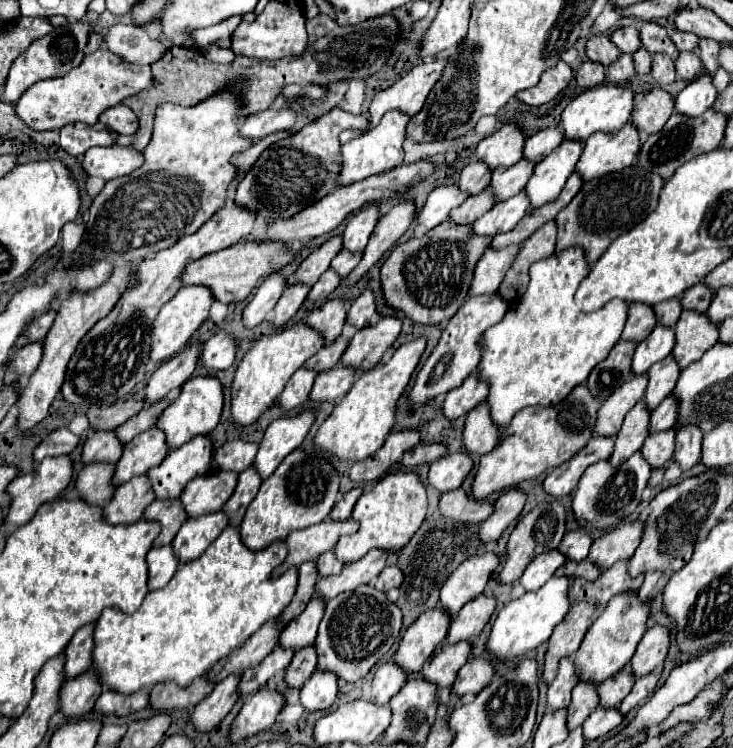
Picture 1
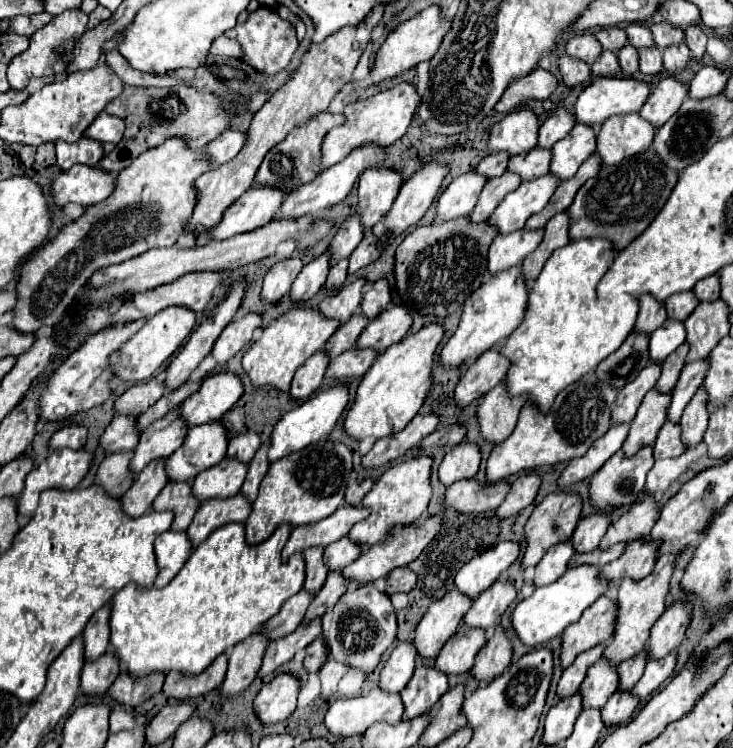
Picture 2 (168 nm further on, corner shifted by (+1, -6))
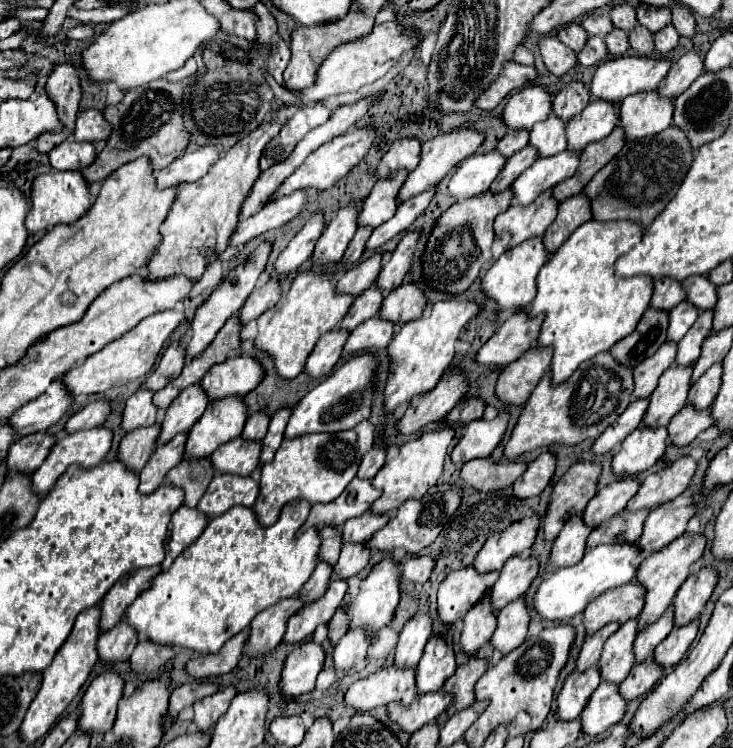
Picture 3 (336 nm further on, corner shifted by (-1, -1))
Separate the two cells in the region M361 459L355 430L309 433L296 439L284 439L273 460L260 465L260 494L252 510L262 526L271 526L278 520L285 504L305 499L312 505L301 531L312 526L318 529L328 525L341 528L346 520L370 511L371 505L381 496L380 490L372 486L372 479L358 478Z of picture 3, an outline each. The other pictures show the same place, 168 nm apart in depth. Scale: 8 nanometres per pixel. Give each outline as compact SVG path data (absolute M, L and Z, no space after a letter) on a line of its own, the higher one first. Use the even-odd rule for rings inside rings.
M355 430L309 433L296 439L284 439L273 460L260 465L260 494L252 510L266 527L273 525L281 509L293 500L305 499L312 505L332 502L355 478L361 459Z
M355 475L336 500L326 504L311 505L309 517L306 517L301 531L306 531L312 526L318 529L328 525L341 528L346 520L370 511L371 505L380 496L380 490L372 486L372 479L361 479Z

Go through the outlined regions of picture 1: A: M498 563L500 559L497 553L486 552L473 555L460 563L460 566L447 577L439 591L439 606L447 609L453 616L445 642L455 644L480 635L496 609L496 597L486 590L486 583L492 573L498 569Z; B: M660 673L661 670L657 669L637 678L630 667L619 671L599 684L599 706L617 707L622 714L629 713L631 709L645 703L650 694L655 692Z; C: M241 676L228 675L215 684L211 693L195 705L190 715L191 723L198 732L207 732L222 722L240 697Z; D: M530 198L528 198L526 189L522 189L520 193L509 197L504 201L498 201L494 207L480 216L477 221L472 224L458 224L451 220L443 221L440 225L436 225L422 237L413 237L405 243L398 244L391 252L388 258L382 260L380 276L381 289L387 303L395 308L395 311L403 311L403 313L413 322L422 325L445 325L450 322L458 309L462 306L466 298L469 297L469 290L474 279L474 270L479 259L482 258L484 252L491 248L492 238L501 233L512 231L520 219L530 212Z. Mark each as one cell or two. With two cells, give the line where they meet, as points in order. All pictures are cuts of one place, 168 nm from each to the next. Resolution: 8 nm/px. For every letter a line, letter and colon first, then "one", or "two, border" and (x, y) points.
A: two, border (486, 591), (482, 591), (472, 598), (453, 616)
B: two, border (636, 677), (631, 689), (618, 704), (618, 707)
C: one
D: two, border (472, 224), (472, 229), (478, 234), (492, 237)

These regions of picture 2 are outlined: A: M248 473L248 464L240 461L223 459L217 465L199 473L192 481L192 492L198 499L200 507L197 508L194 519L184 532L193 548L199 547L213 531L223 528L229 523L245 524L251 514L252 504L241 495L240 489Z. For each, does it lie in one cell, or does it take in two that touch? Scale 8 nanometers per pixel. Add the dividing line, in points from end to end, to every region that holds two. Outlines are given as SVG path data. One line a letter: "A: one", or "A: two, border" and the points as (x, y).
A: two, border (240, 492), (227, 498), (209, 498), (200, 503)

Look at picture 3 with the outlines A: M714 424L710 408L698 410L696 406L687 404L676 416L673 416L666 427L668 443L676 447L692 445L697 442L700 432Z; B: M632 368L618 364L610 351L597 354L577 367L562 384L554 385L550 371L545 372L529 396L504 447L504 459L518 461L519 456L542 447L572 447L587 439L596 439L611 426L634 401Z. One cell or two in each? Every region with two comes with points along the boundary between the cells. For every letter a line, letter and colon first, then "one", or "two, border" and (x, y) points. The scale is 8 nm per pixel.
A: one
B: one

